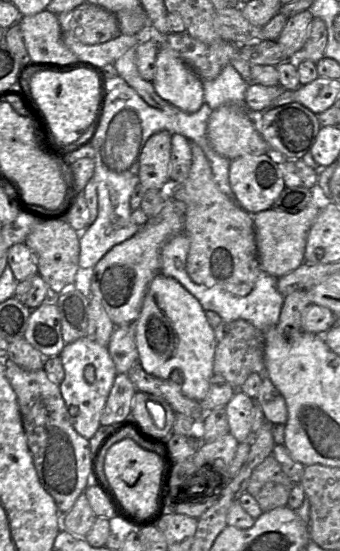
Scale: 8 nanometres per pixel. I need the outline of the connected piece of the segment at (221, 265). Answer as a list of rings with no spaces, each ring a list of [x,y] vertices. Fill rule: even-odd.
[[[191,142],[192,164],[187,179],[182,184],[174,184],[169,179],[168,186],[172,196],[186,204],[184,233],[190,240],[186,260],[186,271],[193,282],[206,287],[223,286],[228,292],[238,297],[247,296],[253,289],[254,282],[262,268],[258,258],[254,231],[254,216],[245,211],[234,199],[224,194],[218,187],[210,162],[202,148]]]

